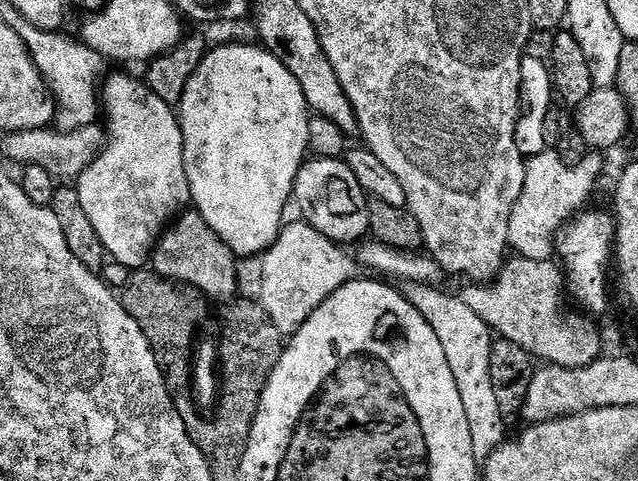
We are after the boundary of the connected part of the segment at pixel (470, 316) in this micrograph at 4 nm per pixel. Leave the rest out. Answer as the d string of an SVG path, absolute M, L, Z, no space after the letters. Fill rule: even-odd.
M415 281L404 282L401 287L403 297L427 319L443 343L450 369L454 371L458 389L462 393L466 417L470 421L474 459L483 465L507 439L507 421L500 411L500 403L497 402L497 395L493 390L491 359L495 341L492 330L475 311L469 310L460 296L449 295L441 290L442 288L417 284Z

